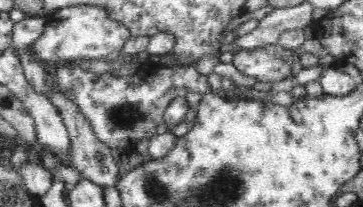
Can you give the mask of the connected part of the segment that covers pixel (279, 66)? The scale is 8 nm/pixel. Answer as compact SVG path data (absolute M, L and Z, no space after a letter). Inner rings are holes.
M275 43L257 49L239 49L233 63L240 73L247 75L247 78L261 83L279 83L291 79L293 55L295 55L293 50Z

